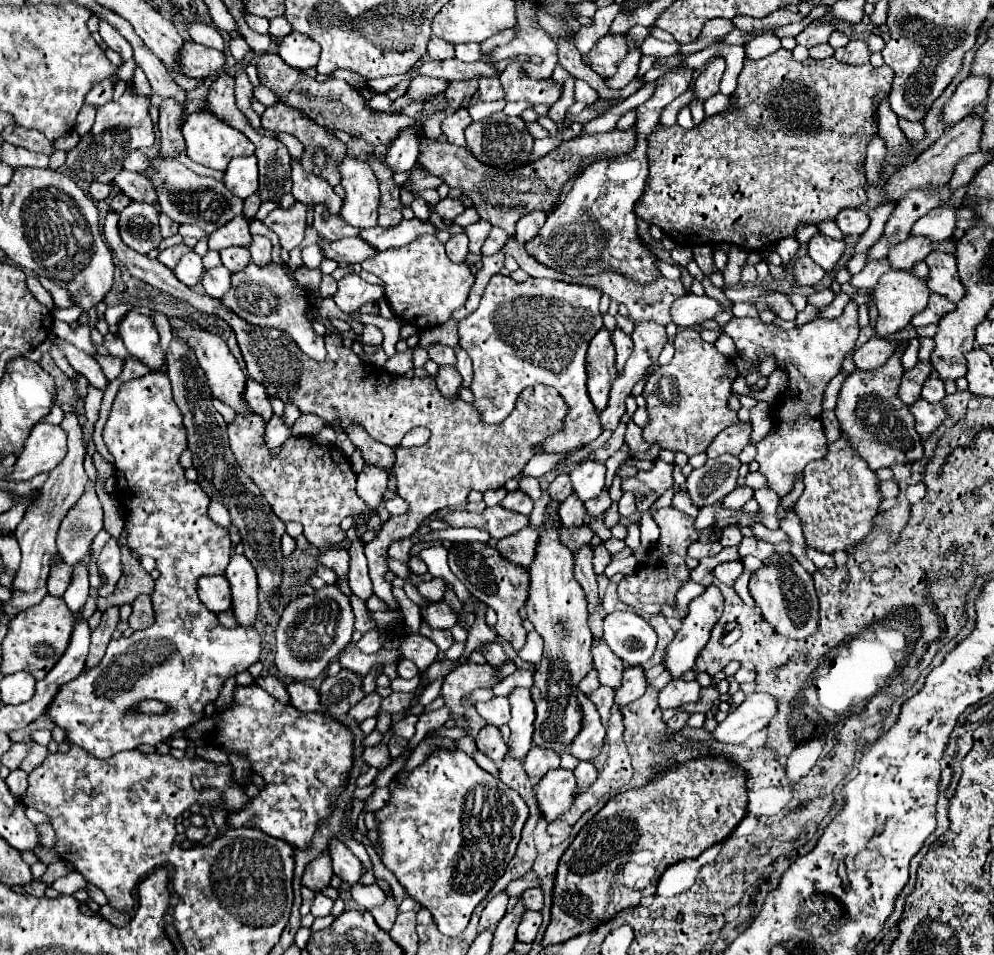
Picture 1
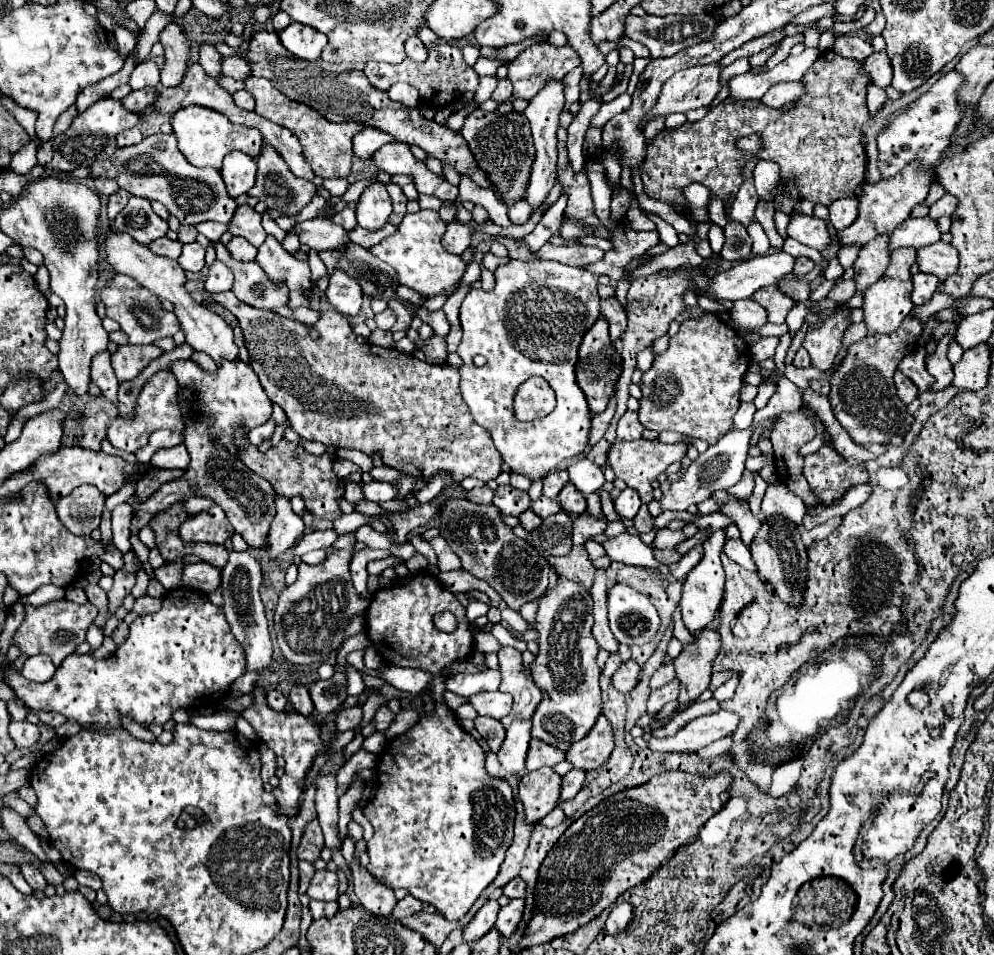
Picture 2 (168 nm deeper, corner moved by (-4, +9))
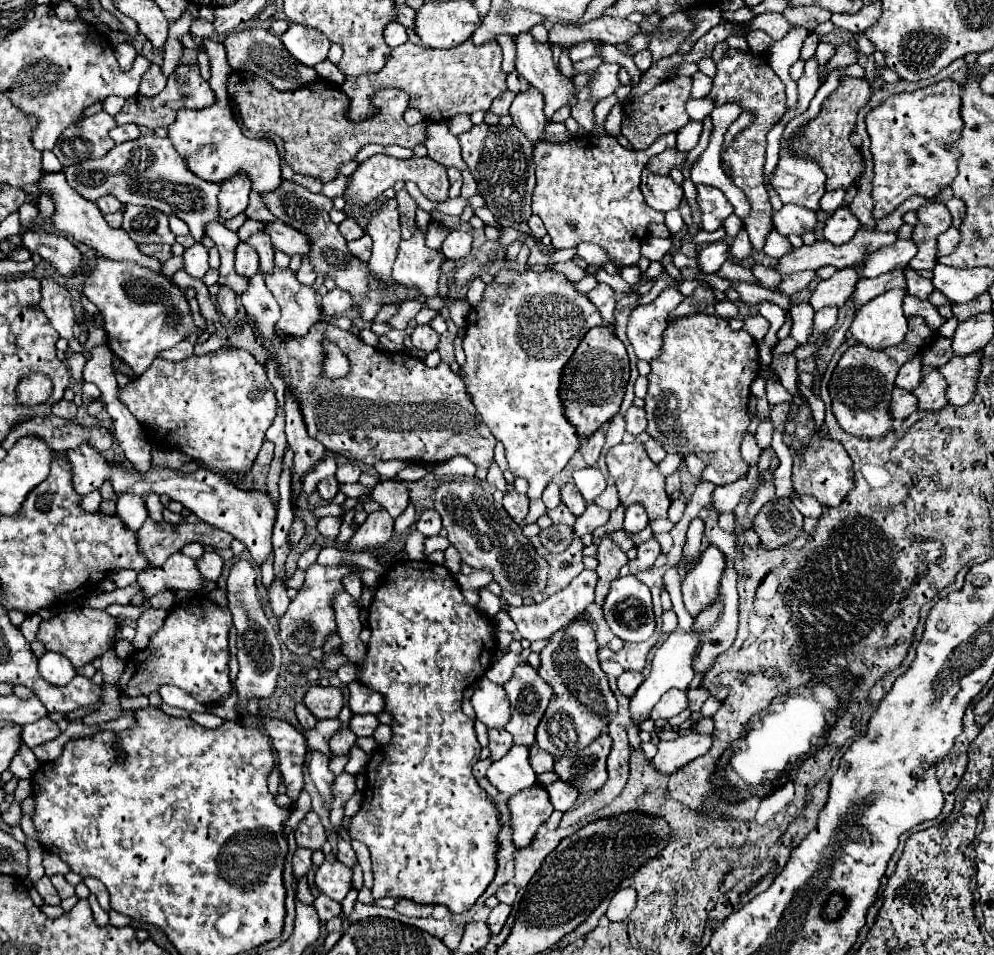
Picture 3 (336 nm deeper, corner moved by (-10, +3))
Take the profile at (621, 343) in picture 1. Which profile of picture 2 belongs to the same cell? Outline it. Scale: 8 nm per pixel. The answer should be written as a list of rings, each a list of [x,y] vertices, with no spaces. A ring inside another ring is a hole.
[[[609,297],[609,299],[601,299],[601,315],[609,323],[611,341],[617,343],[621,339],[623,331],[627,329],[627,313],[625,313],[625,309],[621,307],[621,303],[615,297]]]

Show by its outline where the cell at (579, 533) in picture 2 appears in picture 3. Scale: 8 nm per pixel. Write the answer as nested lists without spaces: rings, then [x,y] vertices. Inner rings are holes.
[[[589,503],[587,509],[585,509],[585,513],[581,517],[577,517],[573,529],[575,529],[575,533],[579,537],[583,537],[587,533],[593,533],[597,527],[605,525],[607,521],[609,521],[609,511],[603,509],[603,507],[599,507],[599,505],[595,505],[595,503]]]

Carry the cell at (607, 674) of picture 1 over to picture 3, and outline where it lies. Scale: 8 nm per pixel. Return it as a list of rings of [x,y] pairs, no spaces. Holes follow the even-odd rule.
[[[605,533],[601,537],[601,543],[599,543],[599,553],[597,553],[597,559],[599,559],[599,567],[597,567],[597,575],[599,575],[599,581],[597,581],[597,589],[595,589],[595,603],[597,605],[603,605],[605,601],[605,595],[609,591],[609,583],[619,577],[619,569],[629,561],[627,555],[621,551],[621,547],[611,539],[611,533]]]

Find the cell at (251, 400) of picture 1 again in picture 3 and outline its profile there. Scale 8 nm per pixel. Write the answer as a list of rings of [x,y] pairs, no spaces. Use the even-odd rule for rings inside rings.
[[[219,349],[201,357],[193,355],[185,361],[165,361],[157,357],[143,375],[119,389],[119,401],[127,405],[149,435],[151,431],[155,433],[155,441],[159,445],[169,445],[171,449],[185,453],[203,469],[209,467],[231,485],[245,479],[253,467],[253,461],[265,441],[265,431],[277,415],[275,389],[265,375],[265,367],[259,365],[245,349]],[[225,471],[235,471],[237,479],[229,479]]]

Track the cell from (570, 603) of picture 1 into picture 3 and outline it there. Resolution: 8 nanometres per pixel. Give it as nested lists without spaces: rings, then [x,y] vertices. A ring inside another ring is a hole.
[[[573,621],[557,631],[541,651],[539,675],[551,685],[553,697],[537,727],[537,745],[553,757],[575,757],[599,737],[617,713],[617,699],[599,667],[595,629],[585,621]]]

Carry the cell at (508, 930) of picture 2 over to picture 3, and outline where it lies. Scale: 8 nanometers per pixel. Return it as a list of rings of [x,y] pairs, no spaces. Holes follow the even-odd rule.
[[[499,903],[495,909],[491,909],[491,913],[489,913],[489,917],[487,917],[485,923],[487,923],[487,927],[491,929],[493,935],[497,935],[501,931],[501,927],[503,927],[509,911],[511,911],[511,907],[505,905],[505,903]]]

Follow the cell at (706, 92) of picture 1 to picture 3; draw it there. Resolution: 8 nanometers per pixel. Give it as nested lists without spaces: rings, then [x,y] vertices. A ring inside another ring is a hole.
[[[677,77],[671,81],[663,81],[645,95],[631,97],[631,101],[623,107],[621,133],[629,139],[633,149],[637,151],[647,149],[657,137],[667,133],[677,133],[681,127],[687,125],[689,117],[685,111],[685,101],[689,99],[689,91],[691,91],[691,77]]]

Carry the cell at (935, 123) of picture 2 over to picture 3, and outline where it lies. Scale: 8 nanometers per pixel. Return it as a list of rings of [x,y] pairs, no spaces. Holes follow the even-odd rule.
[[[943,79],[939,83],[933,83],[933,85],[927,85],[923,89],[915,89],[911,93],[897,93],[897,95],[891,95],[887,101],[883,101],[881,105],[877,105],[875,109],[871,109],[867,115],[865,115],[865,125],[867,125],[867,133],[869,133],[869,139],[871,139],[871,155],[873,155],[873,181],[871,181],[871,199],[875,203],[873,207],[873,219],[883,219],[887,215],[891,215],[903,201],[907,201],[909,197],[913,195],[919,195],[919,197],[933,197],[937,195],[941,189],[945,189],[947,185],[951,185],[953,177],[957,175],[957,163],[955,163],[955,157],[953,153],[949,151],[949,145],[955,143],[959,137],[961,137],[961,129],[963,129],[963,119],[961,119],[961,85],[955,81],[955,79]]]

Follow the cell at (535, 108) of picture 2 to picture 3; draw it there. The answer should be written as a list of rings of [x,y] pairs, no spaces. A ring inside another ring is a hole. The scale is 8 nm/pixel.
[[[519,33],[513,37],[513,43],[515,43],[515,49],[517,49],[517,71],[535,87],[543,93],[545,97],[545,117],[551,117],[559,107],[567,105],[567,99],[573,95],[573,83],[561,75],[557,69],[555,69],[555,63],[553,63],[553,51],[551,47],[545,43],[539,43],[535,41],[529,33]]]

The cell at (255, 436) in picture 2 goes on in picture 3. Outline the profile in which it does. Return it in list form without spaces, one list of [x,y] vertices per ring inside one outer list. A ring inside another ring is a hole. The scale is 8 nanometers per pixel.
[[[265,441],[263,447],[261,447],[261,451],[259,451],[259,455],[257,455],[257,459],[255,459],[255,463],[257,465],[269,465],[271,459],[273,459],[273,447],[275,445],[271,441]]]

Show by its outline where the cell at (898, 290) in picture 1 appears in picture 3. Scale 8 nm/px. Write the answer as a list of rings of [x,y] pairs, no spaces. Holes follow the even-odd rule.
[[[893,289],[865,303],[851,323],[853,339],[869,349],[899,345],[907,333],[907,317],[901,309],[903,297],[903,289]]]

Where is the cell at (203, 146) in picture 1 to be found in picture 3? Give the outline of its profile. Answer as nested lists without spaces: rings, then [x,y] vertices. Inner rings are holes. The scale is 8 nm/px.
[[[208,38],[203,41],[204,49],[209,56],[211,78],[208,80],[217,100],[205,109],[181,109],[177,119],[167,127],[167,137],[171,139],[175,151],[185,159],[191,173],[195,173],[203,181],[223,183],[237,173],[247,173],[251,179],[251,189],[259,195],[271,193],[281,185],[281,169],[279,169],[279,153],[273,141],[267,139],[249,139],[241,133],[235,117],[229,109],[229,95],[226,89],[227,76],[231,67],[226,59],[223,43],[216,43]]]

